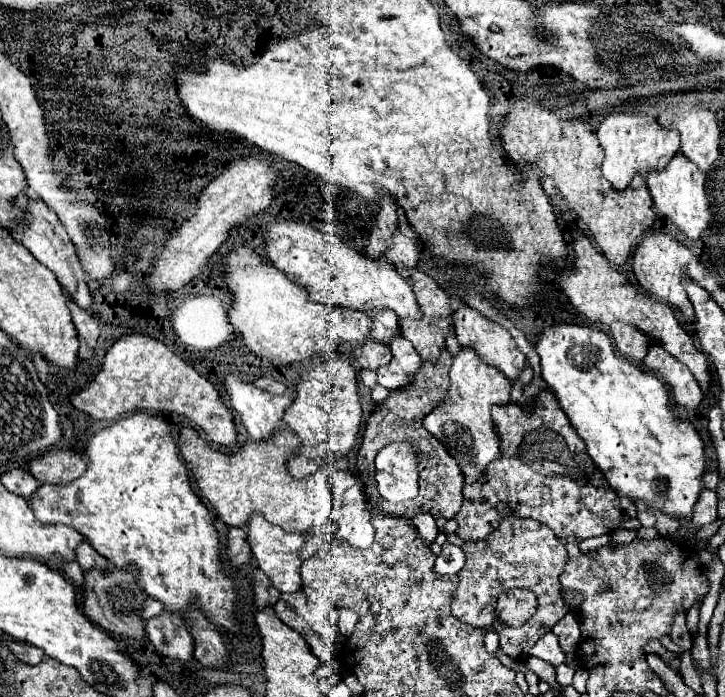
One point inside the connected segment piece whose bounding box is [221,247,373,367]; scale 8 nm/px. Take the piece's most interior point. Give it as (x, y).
(277, 321)

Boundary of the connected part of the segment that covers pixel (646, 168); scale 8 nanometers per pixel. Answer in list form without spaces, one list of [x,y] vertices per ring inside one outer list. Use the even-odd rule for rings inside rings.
[[[631,101],[623,107],[623,111],[611,111],[603,115],[597,137],[605,151],[603,175],[617,191],[625,191],[625,187],[629,187],[635,175],[647,177],[653,171],[663,171],[673,159],[673,155],[679,153],[681,145],[677,131],[661,127],[653,117],[645,113],[645,105],[641,105],[639,101]]]

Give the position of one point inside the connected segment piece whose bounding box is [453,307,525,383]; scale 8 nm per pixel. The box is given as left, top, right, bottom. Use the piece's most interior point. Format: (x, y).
(492, 343)

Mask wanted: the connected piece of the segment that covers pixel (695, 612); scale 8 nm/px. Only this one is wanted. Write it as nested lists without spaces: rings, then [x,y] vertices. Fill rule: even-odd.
[[[696,603],[686,614],[686,625],[692,637],[694,637],[698,631],[699,609],[700,606]]]

